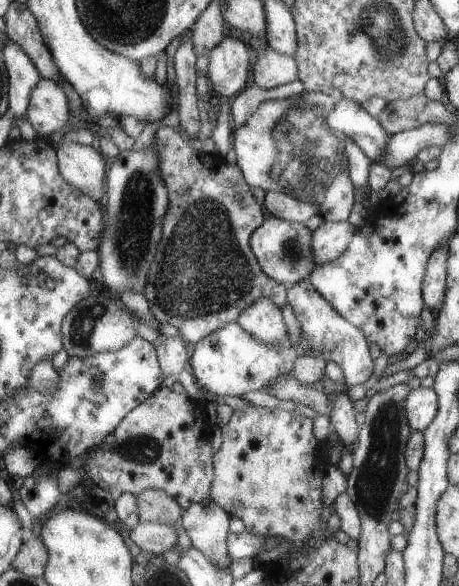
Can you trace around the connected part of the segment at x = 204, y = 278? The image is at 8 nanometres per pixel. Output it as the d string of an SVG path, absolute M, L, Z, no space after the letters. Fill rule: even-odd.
M175 127L157 129L152 144L159 151L160 172L170 191L163 235L157 246L158 255L151 264L149 279L143 290L157 320L162 325L175 326L184 339L197 344L215 330L237 321L246 308L259 298L272 299L280 308L289 304L289 288L263 272L263 266L252 250L252 233L264 224L268 214L254 196L241 168L228 163L225 156L194 150Z

